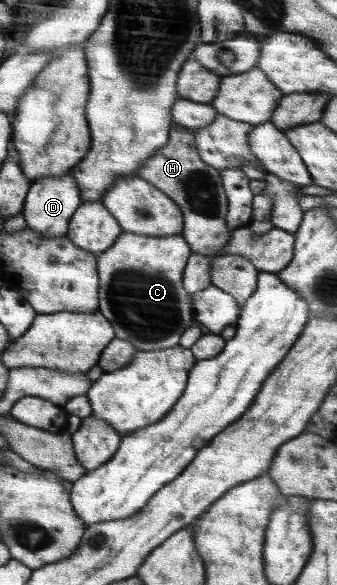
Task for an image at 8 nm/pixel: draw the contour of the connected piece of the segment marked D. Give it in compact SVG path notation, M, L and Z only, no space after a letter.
M72 172L62 176L46 176L33 182L23 213L26 215L28 227L36 229L47 239L55 239L68 236L72 219L83 203L83 190Z

